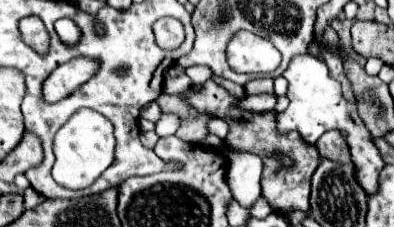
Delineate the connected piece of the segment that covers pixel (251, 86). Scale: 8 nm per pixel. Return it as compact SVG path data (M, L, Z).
M262 78L262 80L254 80L254 82L248 82L246 84L246 92L248 94L274 94L274 80L272 78Z

